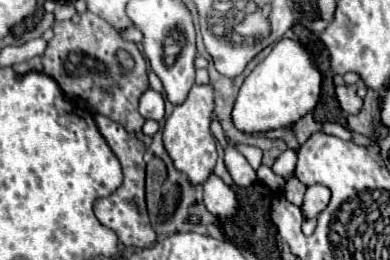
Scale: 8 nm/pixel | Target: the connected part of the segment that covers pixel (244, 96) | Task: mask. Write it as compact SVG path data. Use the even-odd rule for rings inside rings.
M295 37L279 39L271 53L243 81L235 107L233 123L243 133L277 129L299 121L315 109L321 95L321 71L315 65L315 53Z

